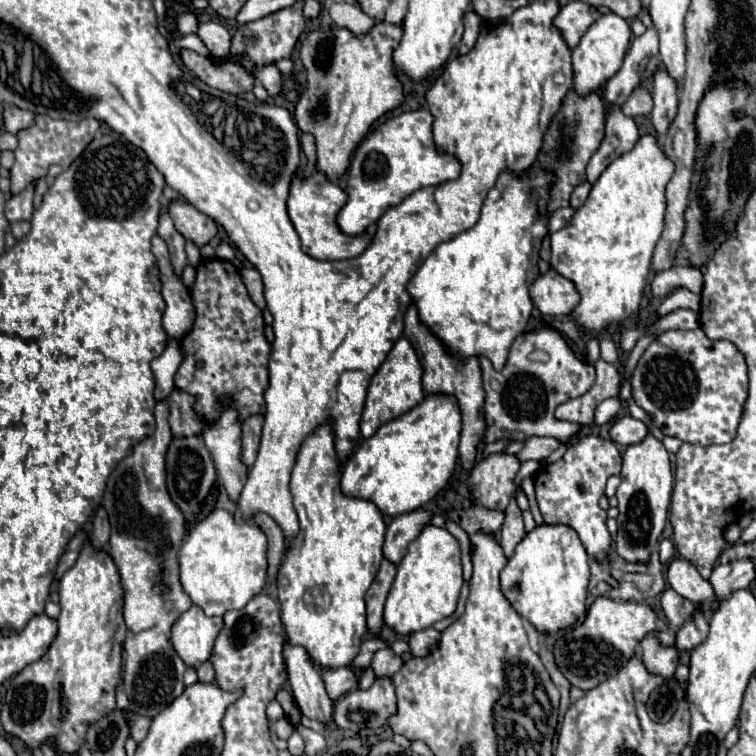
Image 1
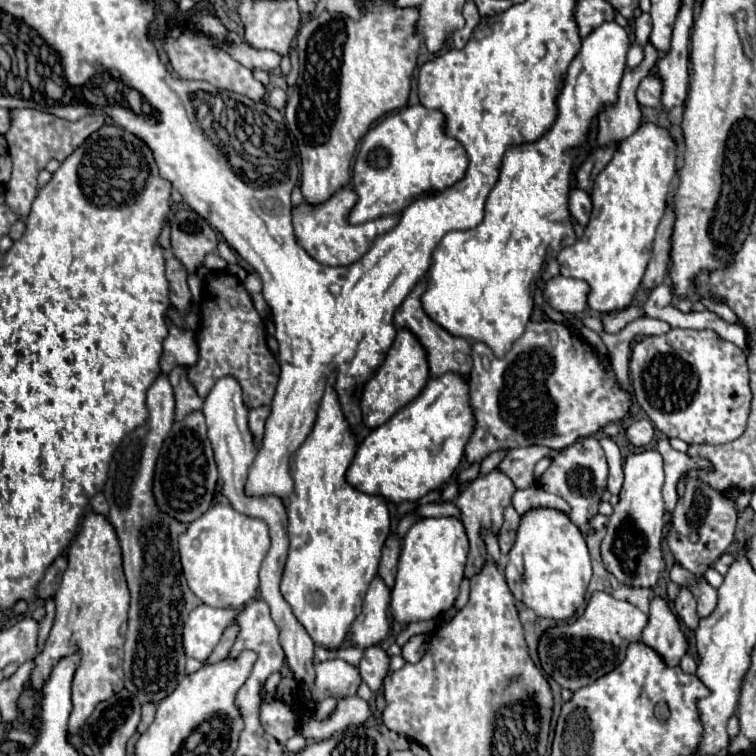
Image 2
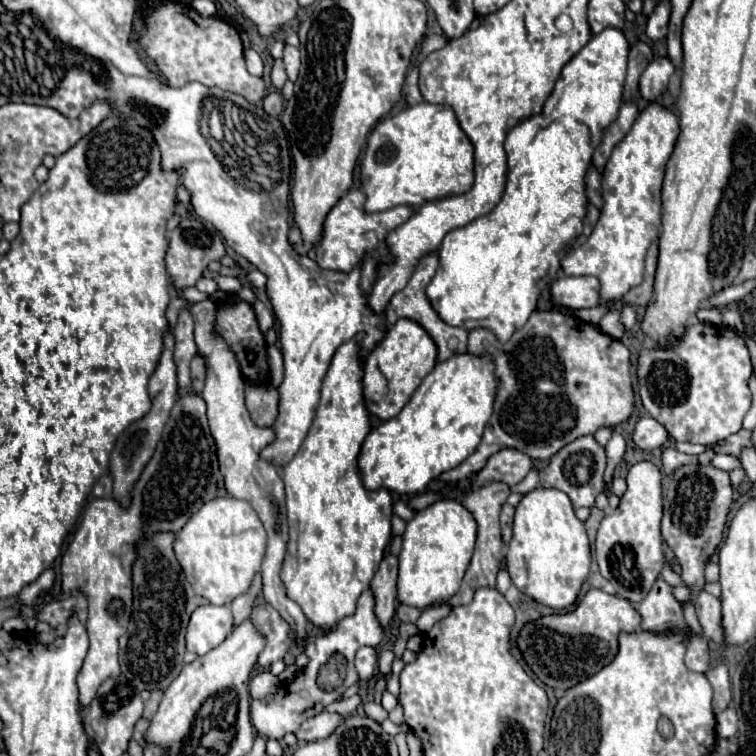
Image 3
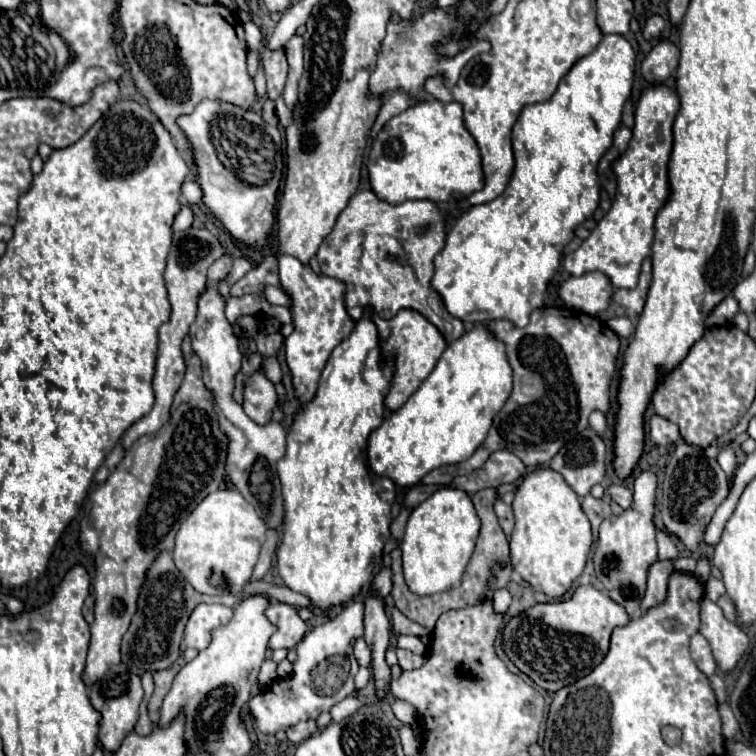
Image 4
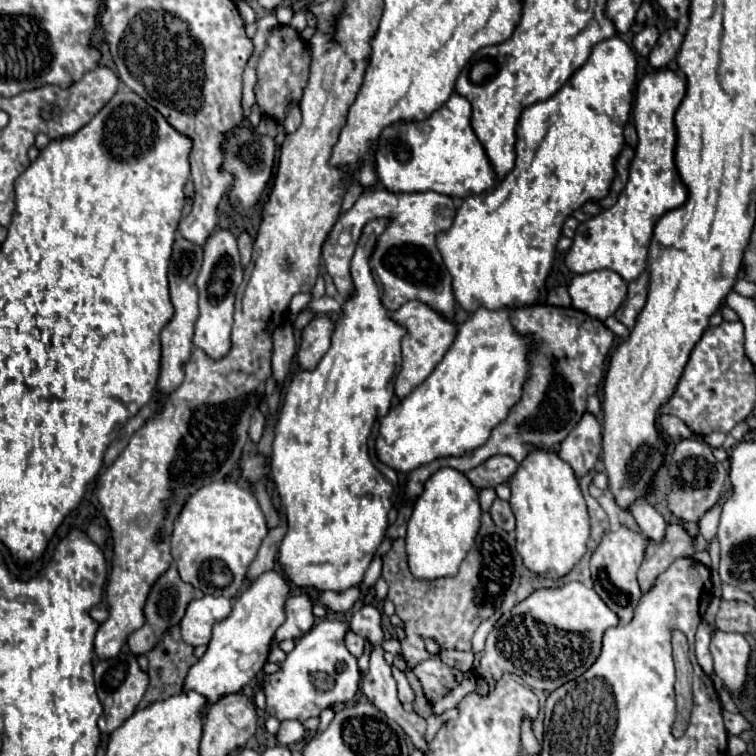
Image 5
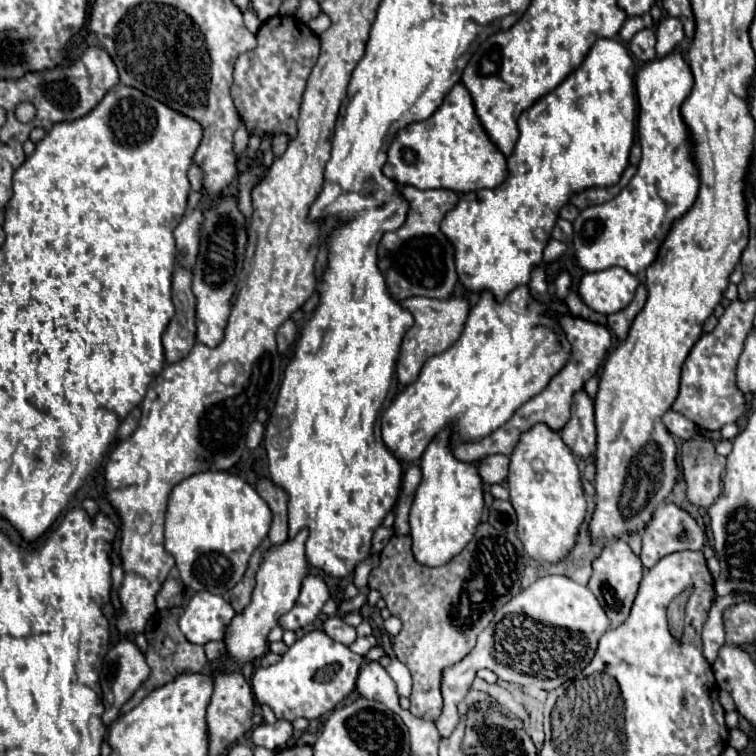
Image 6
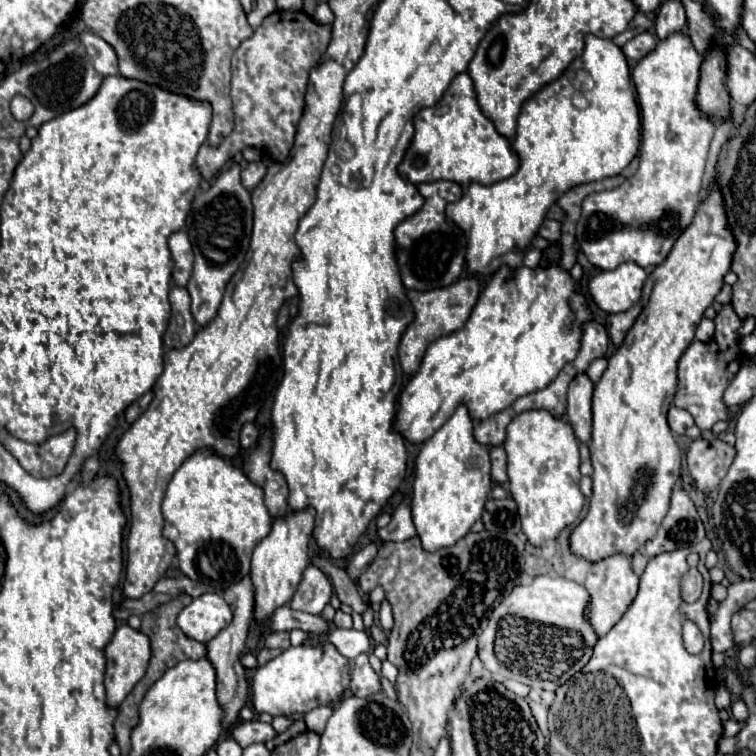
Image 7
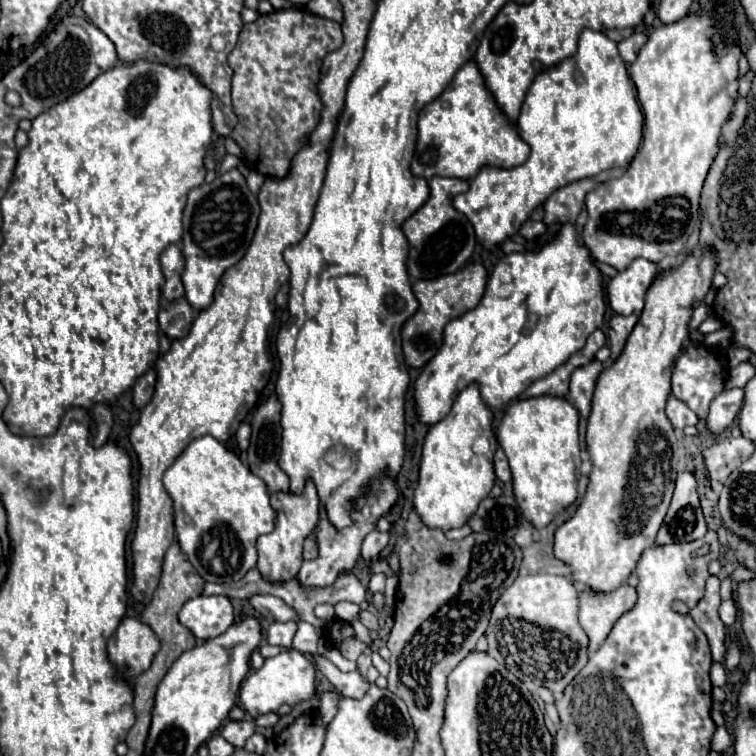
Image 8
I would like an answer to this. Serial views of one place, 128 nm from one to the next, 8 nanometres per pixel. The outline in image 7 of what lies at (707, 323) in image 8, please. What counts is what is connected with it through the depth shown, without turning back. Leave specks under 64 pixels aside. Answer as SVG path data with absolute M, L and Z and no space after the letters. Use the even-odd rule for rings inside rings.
M724 304L724 306L726 308L722 308L713 320L714 338L710 342L694 340L678 362L678 390L676 390L674 406L688 410L700 430L710 430L716 422L730 418L730 410L724 404L722 394L726 386L732 382L732 378L736 376L736 372L740 370L740 362L742 362L740 360L742 358L742 350L740 350L742 336L738 334L738 328L744 324L744 320L736 316L730 304ZM724 335L725 341L720 341Z

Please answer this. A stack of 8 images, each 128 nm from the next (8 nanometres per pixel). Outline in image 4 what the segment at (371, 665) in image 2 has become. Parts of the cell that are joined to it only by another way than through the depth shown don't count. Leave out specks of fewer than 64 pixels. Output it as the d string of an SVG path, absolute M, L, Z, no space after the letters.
M360 638L360 640L356 640L356 644L354 644L354 656L356 656L356 660L358 660L358 664L360 666L370 666L370 648L366 646L366 642Z

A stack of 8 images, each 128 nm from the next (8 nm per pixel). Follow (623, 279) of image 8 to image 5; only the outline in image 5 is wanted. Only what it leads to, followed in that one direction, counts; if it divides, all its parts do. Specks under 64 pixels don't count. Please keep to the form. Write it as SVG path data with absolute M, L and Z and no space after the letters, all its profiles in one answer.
M594 270L574 276L568 284L568 294L576 310L606 320L626 298L626 282L612 270Z

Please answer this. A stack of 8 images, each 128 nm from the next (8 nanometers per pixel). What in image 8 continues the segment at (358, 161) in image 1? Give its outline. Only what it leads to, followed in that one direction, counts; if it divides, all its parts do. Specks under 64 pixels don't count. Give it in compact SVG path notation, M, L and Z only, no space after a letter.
M468 62L456 72L452 84L420 110L412 174L418 178L424 176L426 180L432 176L472 180L484 166L520 166L528 158L528 152L528 144L520 140L516 128L496 106L478 66Z

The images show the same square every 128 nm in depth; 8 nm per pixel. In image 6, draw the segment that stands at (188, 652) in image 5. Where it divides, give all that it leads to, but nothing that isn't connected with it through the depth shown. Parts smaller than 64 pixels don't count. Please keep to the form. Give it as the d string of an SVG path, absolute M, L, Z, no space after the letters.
M170 608L170 610L160 610L156 612L146 628L144 628L144 636L148 640L148 652L146 652L146 662L150 666L150 678L146 680L146 684L140 686L140 690L132 696L130 702L126 702L120 710L120 714L130 712L136 704L140 704L140 700L144 700L144 696L148 696L148 692L160 688L160 684L168 684L168 680L172 680L172 676L180 676L180 672L204 672L208 660L204 654L202 646L196 646L192 642L188 642L184 638L184 634L178 628L178 618L184 610L182 608Z

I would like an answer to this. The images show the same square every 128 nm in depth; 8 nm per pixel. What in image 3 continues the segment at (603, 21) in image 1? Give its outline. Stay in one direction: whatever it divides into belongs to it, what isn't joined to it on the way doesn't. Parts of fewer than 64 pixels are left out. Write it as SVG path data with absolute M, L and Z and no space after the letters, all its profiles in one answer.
M604 28L600 34L594 34L590 42L562 68L562 76L546 100L542 114L526 118L508 132L504 144L508 176L500 202L490 214L476 218L464 228L450 230L438 248L440 266L426 288L426 296L446 324L466 330L488 328L500 342L506 342L536 310L542 288L556 278L562 248L582 234L582 218L588 204L584 194L584 176L594 148L602 140L604 128L618 116L628 50L628 40L620 28Z

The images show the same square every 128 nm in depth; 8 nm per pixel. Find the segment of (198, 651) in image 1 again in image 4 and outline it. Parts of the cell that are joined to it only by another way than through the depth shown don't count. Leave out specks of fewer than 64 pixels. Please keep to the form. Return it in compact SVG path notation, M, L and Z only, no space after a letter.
M198 604L190 614L184 630L184 644L196 650L208 648L212 640L212 630L228 624L232 618L232 608L222 604Z

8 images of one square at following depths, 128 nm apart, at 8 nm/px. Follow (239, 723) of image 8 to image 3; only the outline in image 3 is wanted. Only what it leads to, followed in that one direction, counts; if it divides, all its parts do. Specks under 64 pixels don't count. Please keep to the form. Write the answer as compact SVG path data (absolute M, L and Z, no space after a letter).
M320 712L314 718L308 718L300 730L296 732L296 738L300 742L312 742L312 740L322 740L328 738L340 724L342 716L340 714L330 714L330 712Z

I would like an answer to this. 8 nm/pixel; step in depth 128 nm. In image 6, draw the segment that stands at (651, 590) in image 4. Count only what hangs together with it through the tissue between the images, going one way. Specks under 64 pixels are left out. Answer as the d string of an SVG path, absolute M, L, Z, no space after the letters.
M662 502L642 532L640 560L644 568L652 568L660 558L680 550L702 550L704 532L696 520L676 504Z

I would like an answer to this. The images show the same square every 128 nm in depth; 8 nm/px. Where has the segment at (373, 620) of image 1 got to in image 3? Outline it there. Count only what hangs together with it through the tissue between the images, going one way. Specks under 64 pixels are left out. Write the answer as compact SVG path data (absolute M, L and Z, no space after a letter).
M366 590L358 598L358 608L352 616L340 620L340 624L318 636L316 640L308 642L306 654L310 658L308 666L302 670L302 674L296 676L294 682L282 686L276 694L262 698L262 700L252 700L250 704L250 718L252 724L256 726L260 736L282 740L288 732L298 732L300 724L306 720L306 710L312 708L312 716L320 714L328 704L336 702L346 688L350 688L354 682L358 682L358 674L354 668L354 654L362 646L378 646L384 638L384 628L380 620L376 620L374 614L374 600L372 600L372 590Z

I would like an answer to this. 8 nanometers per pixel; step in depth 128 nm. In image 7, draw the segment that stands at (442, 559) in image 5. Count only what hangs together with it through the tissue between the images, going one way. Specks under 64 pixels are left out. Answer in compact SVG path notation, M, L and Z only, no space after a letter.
M458 406L448 422L426 440L416 458L416 480L412 490L412 520L426 552L448 548L464 538L482 516L484 502L492 490L488 448L472 436L474 422L466 406Z

